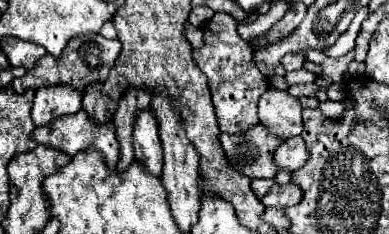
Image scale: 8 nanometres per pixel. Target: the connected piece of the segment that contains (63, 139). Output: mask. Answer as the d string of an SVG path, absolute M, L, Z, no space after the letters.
M78 111L74 115L64 115L60 119L56 119L54 123L50 123L50 127L36 127L32 137L34 137L36 143L64 151L70 157L74 157L80 151L96 149L102 155L102 161L108 167L108 171L116 169L116 161L118 161L120 153L118 153L118 141L116 141L116 135L114 135L114 125L112 123L110 125L96 125L92 119L88 119L88 115L84 111Z

